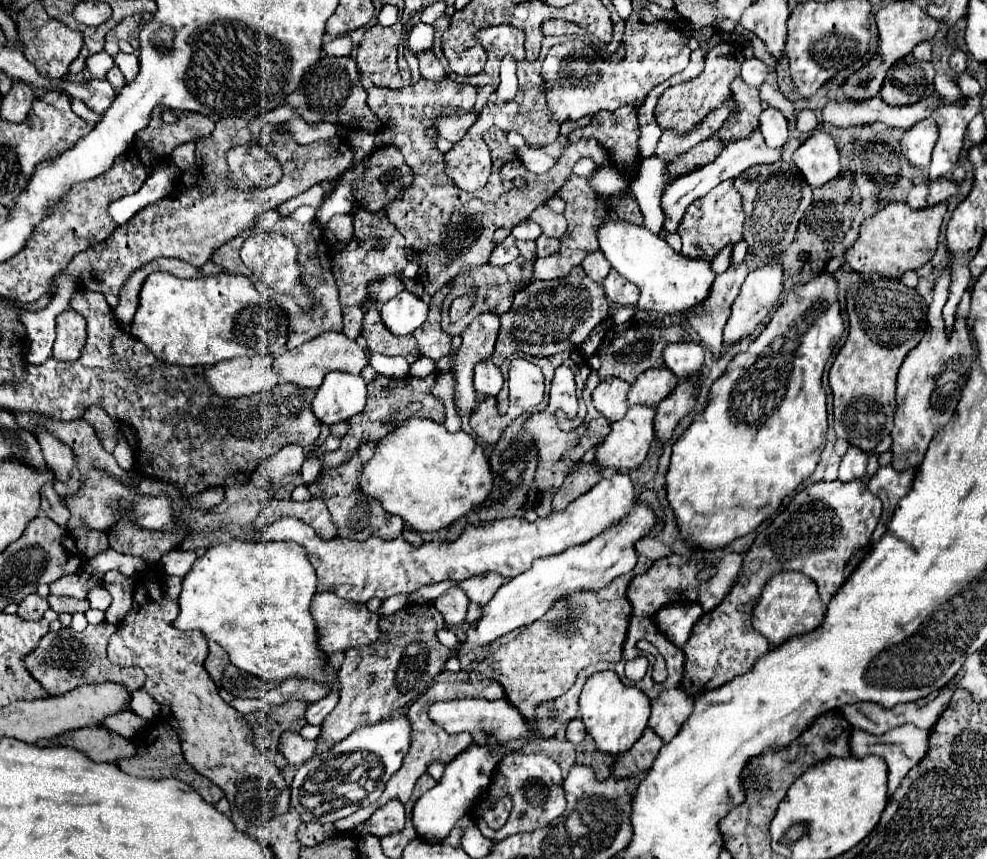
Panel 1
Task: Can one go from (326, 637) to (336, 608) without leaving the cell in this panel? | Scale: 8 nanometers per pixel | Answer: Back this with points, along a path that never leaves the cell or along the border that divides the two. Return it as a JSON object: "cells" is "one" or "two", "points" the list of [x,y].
{"cells":"one","points":[[331,626]]}

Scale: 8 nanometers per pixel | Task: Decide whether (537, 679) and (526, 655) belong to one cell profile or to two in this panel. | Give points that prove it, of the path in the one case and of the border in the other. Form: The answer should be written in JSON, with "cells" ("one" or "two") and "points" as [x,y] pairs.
{"cells":"one","points":[[523,670]]}

